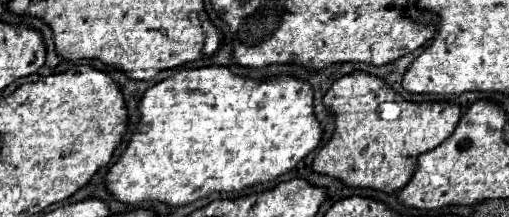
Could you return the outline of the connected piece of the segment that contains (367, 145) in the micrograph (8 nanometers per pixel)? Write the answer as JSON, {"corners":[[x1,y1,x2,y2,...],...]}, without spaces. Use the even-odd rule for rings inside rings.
{"corners":[[354,72,336,80,322,104,332,112,336,128,316,154,312,170,332,176,348,188,372,188,386,194,406,186,416,170,418,156,442,144,454,132,462,116,460,106,452,102,406,102,382,78,364,72],[386,100,394,100,402,106,402,114,394,122,380,120,376,114,376,108]]}

